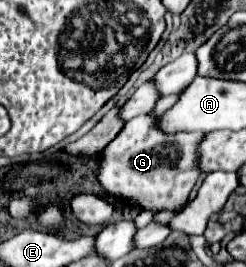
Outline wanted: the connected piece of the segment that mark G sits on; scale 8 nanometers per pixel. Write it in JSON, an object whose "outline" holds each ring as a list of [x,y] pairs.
{"outline":[[[141,114],[125,122],[115,140],[101,150],[101,162],[99,168],[95,168],[95,178],[101,190],[127,206],[139,206],[149,212],[171,210],[179,214],[187,206],[191,188],[201,174],[193,168],[197,162],[193,148],[197,148],[197,140],[201,140],[201,136],[203,134],[199,132],[177,132],[167,136],[157,128],[157,118]]]}

